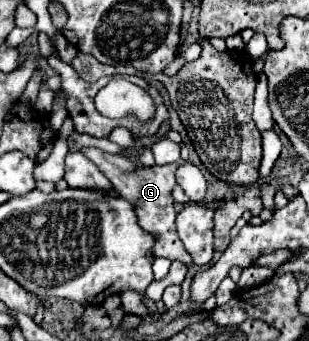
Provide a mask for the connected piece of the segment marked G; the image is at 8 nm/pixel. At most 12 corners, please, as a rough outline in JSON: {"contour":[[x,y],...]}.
{"contour":[[83,149],[155,237],[153,257],[193,259],[175,231],[179,163],[141,167]]}

